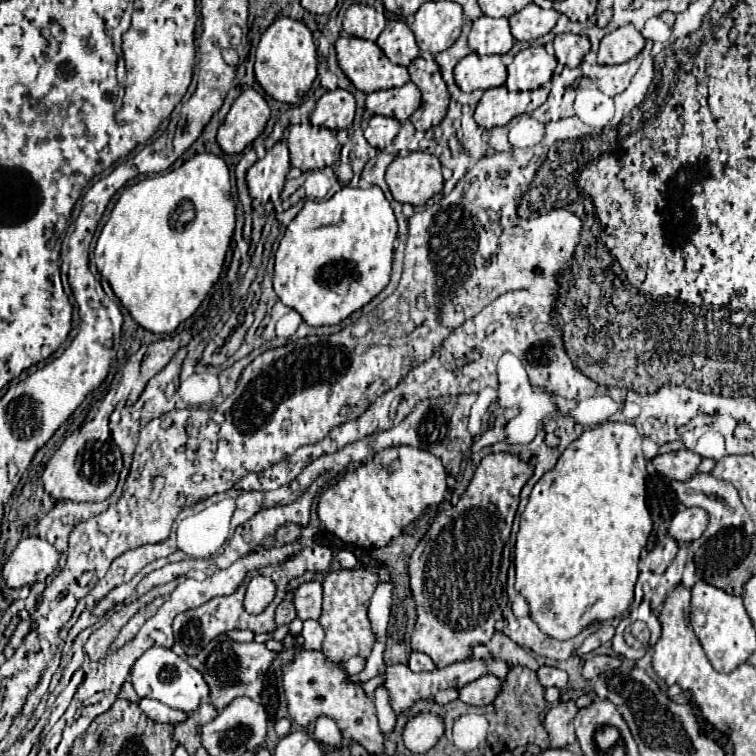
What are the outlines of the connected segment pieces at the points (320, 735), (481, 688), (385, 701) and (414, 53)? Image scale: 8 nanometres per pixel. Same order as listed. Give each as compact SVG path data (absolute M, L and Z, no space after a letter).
M319 718L319 720L315 722L315 732L313 732L313 734L315 734L315 740L327 744L329 748L337 746L337 744L343 740L337 724L335 724L333 720L329 720L329 718Z
M487 674L485 678L479 678L477 682L471 682L471 684L465 684L463 688L459 688L459 700L469 706L487 706L497 696L501 682L503 680Z
M379 686L373 694L375 698L375 708L377 708L377 716L379 716L379 728L383 732L391 732L393 726L395 726L395 718L397 714L393 712L391 708L391 702L389 702L389 692L385 686Z
M389 20L381 38L377 38L377 44L393 64L409 66L419 56L415 36L401 20Z

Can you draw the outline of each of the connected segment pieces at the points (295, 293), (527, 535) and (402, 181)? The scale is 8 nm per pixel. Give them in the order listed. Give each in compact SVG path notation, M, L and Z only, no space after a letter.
M345 186L343 190L335 192L329 200L319 200L319 202L307 200L305 206L301 208L301 212L299 212L299 214L291 220L291 224L287 226L287 230L285 230L281 242L279 242L279 248L277 248L277 252L275 252L273 290L275 290L275 294L279 296L279 300L281 300L285 306L289 306L289 308L293 308L295 312L299 312L301 318L303 318L309 326L333 326L333 324L339 324L341 320L345 320L347 316L351 316L355 310L359 310L359 308L363 308L367 302L371 302L371 300L389 284L395 238L397 238L397 220L395 220L395 214L393 214L391 204L387 202L387 198L385 198L385 194L381 192L379 186L371 186L371 188L367 188L367 190Z
M603 422L585 430L565 448L557 466L535 484L529 496L515 544L515 588L527 598L533 622L551 638L569 640L591 622L623 616L633 600L639 554L653 528L645 504L647 460L643 458L641 442L643 436L629 422Z
M413 152L405 158L395 158L385 174L393 198L401 204L423 206L443 188L441 164L427 152Z

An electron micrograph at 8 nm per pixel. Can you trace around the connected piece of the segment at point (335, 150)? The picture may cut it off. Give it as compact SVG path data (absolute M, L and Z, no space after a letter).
M309 122L295 124L287 140L291 166L303 172L331 166L339 156L339 142L329 128L315 128Z

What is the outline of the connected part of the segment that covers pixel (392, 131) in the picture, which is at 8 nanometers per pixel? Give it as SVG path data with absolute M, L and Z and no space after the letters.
M373 116L365 128L365 138L371 146L383 150L399 132L399 120L387 116Z

